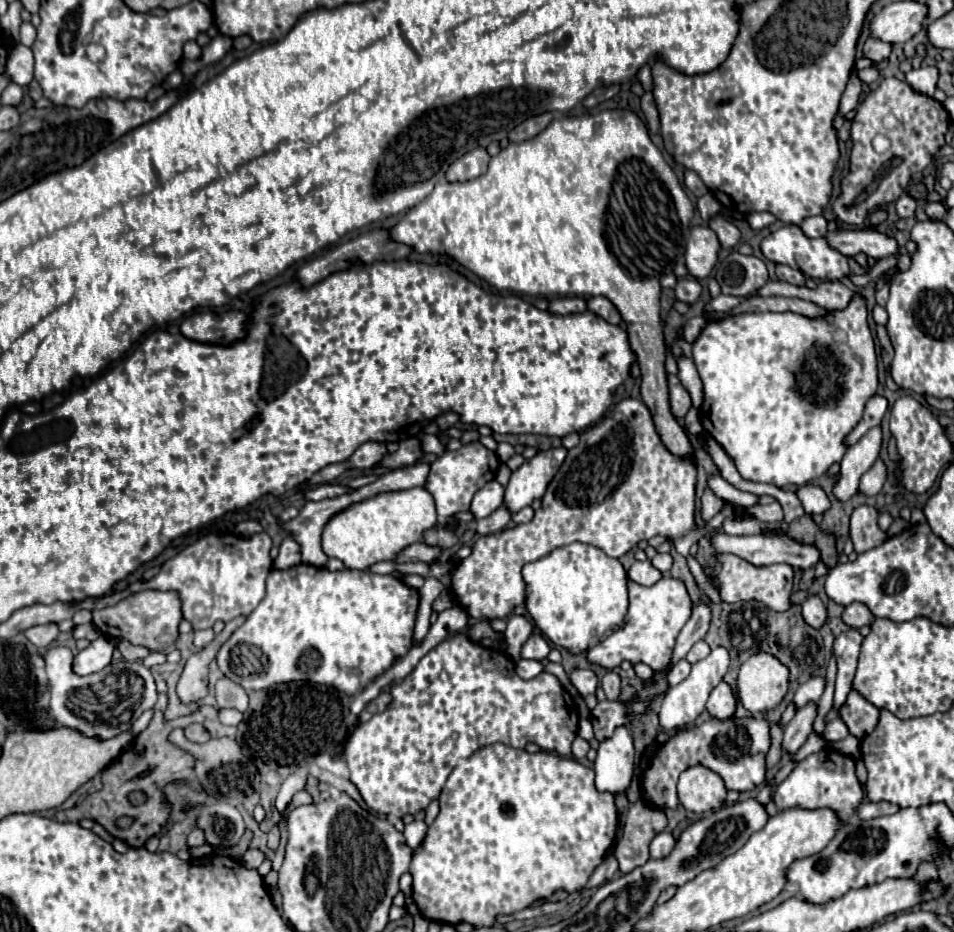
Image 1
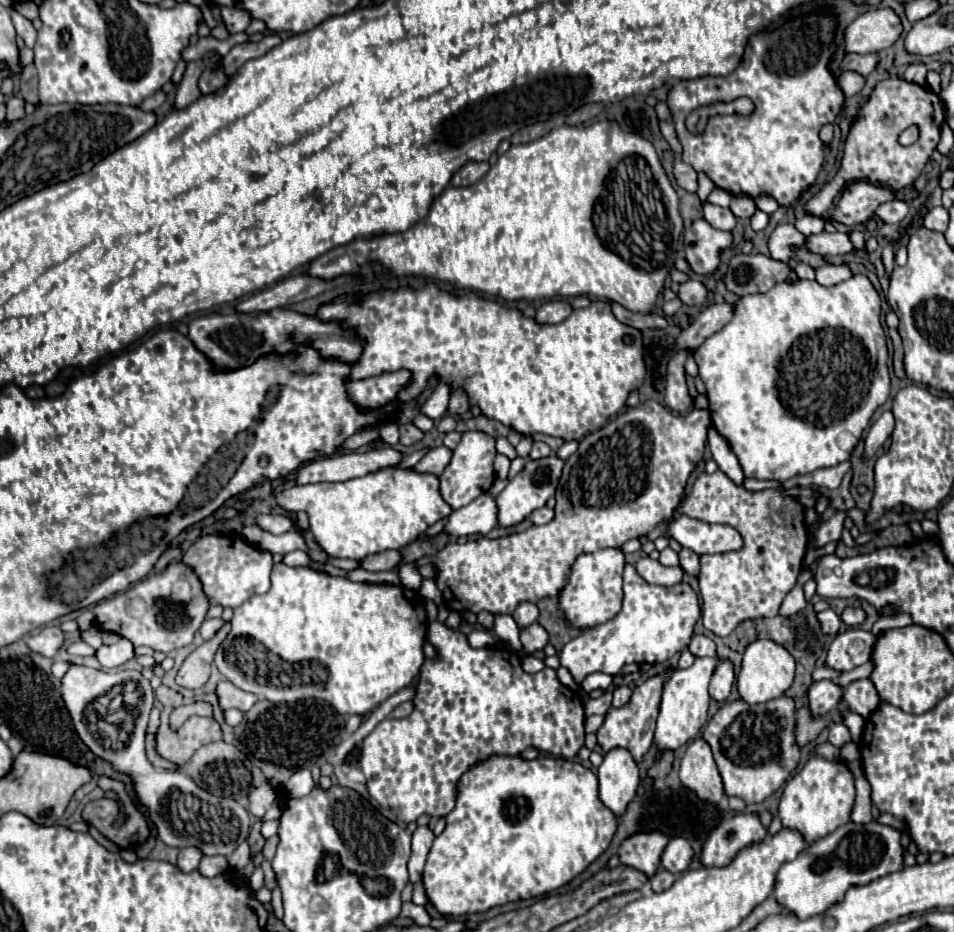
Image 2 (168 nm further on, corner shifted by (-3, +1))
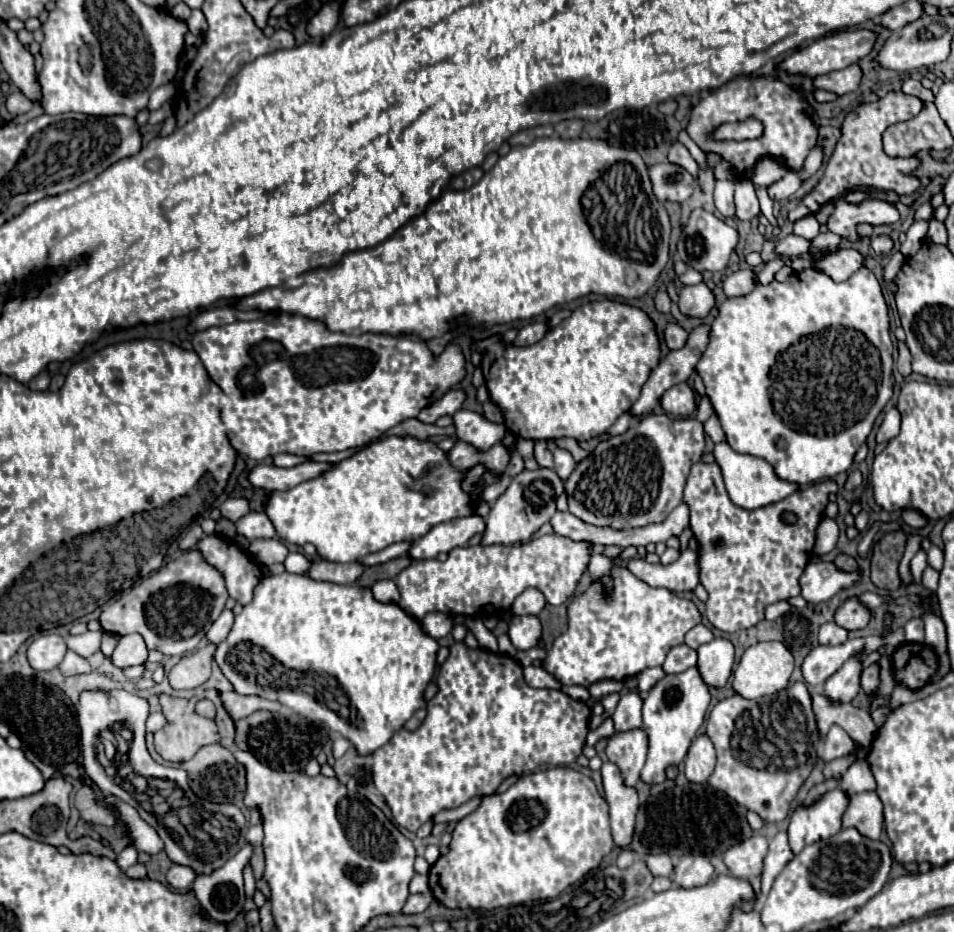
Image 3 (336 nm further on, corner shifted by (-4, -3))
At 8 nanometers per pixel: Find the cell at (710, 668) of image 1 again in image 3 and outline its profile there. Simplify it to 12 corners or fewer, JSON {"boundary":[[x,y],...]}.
{"boundary":[[697,667],[643,701],[643,783],[685,759],[711,693]]}

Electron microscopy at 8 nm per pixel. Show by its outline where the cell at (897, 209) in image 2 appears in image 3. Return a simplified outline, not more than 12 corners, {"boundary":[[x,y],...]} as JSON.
{"boundary":[[881,199],[835,201],[829,231],[843,239],[860,239],[859,223],[899,221],[897,209]]}

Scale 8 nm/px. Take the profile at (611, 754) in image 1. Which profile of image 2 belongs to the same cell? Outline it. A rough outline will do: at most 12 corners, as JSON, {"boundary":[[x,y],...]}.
{"boundary":[[616,747],[598,767],[600,801],[616,815],[634,799],[638,765]]}

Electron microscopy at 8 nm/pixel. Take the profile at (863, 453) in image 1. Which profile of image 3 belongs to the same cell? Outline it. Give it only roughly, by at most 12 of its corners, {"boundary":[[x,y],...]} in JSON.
{"boundary":[[891,407],[877,431],[877,443],[899,433],[901,413]]}

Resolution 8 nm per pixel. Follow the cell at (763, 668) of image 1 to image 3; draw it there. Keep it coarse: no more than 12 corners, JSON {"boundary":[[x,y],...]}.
{"boundary":[[781,641],[751,645],[733,671],[745,699],[787,687],[794,666]]}

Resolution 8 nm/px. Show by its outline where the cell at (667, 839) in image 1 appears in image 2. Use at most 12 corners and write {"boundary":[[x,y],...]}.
{"boundary":[[672,837],[662,853],[670,873],[688,869],[694,851],[684,837]]}

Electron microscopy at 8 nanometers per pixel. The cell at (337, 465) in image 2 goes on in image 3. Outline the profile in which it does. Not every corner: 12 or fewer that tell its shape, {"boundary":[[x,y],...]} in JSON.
{"boundary":[[329,463],[291,469],[255,465],[247,479],[265,491],[287,491],[317,477]]}

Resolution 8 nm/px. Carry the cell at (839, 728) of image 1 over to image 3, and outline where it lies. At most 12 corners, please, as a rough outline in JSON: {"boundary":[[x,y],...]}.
{"boundary":[[837,725],[825,735],[823,761],[855,749],[855,741]]}

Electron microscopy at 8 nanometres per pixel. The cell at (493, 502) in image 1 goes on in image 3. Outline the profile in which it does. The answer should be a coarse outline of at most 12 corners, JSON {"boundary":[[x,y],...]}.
{"boundary":[[479,515],[439,523],[407,555],[435,559],[485,531]]}

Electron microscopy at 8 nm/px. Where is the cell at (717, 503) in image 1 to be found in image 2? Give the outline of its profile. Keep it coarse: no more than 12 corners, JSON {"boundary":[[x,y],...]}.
{"boundary":[[698,475],[680,511],[730,525],[700,555],[704,627],[776,617],[808,547],[802,505]]}

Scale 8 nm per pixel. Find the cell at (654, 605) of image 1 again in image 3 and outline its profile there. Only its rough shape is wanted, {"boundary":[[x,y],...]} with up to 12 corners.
{"boundary":[[611,567],[567,603],[543,669],[561,685],[661,665],[693,601]]}

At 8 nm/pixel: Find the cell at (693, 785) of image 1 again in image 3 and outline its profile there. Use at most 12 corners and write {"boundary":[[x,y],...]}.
{"boundary":[[705,733],[687,751],[685,775],[705,783],[715,767],[713,743]]}

